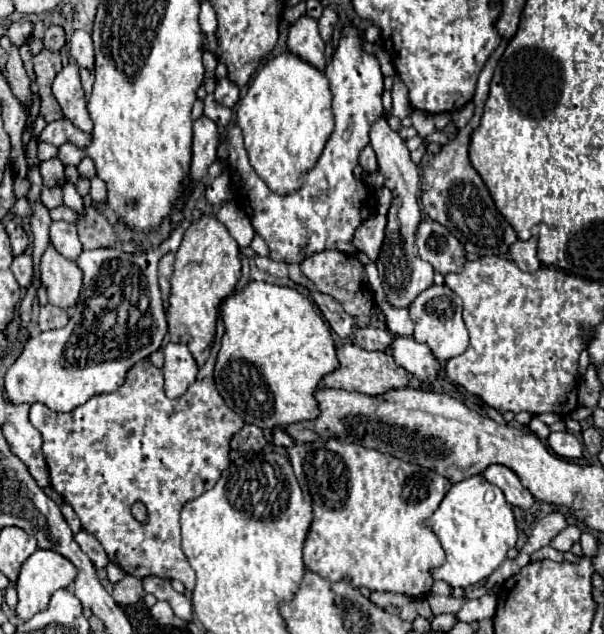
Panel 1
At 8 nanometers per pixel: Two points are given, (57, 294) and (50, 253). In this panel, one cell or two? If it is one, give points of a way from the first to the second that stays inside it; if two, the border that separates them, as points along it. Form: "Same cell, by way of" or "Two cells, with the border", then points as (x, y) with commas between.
Same cell, by way of (58, 283)

